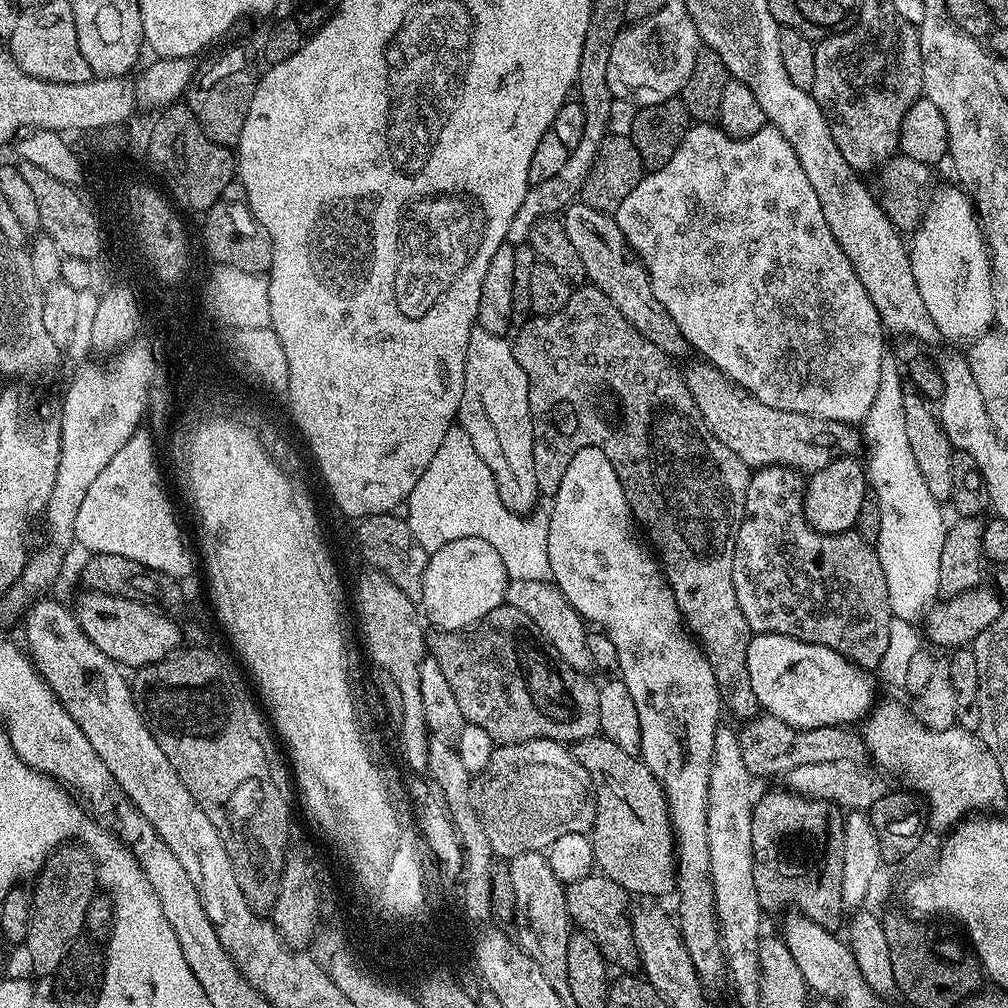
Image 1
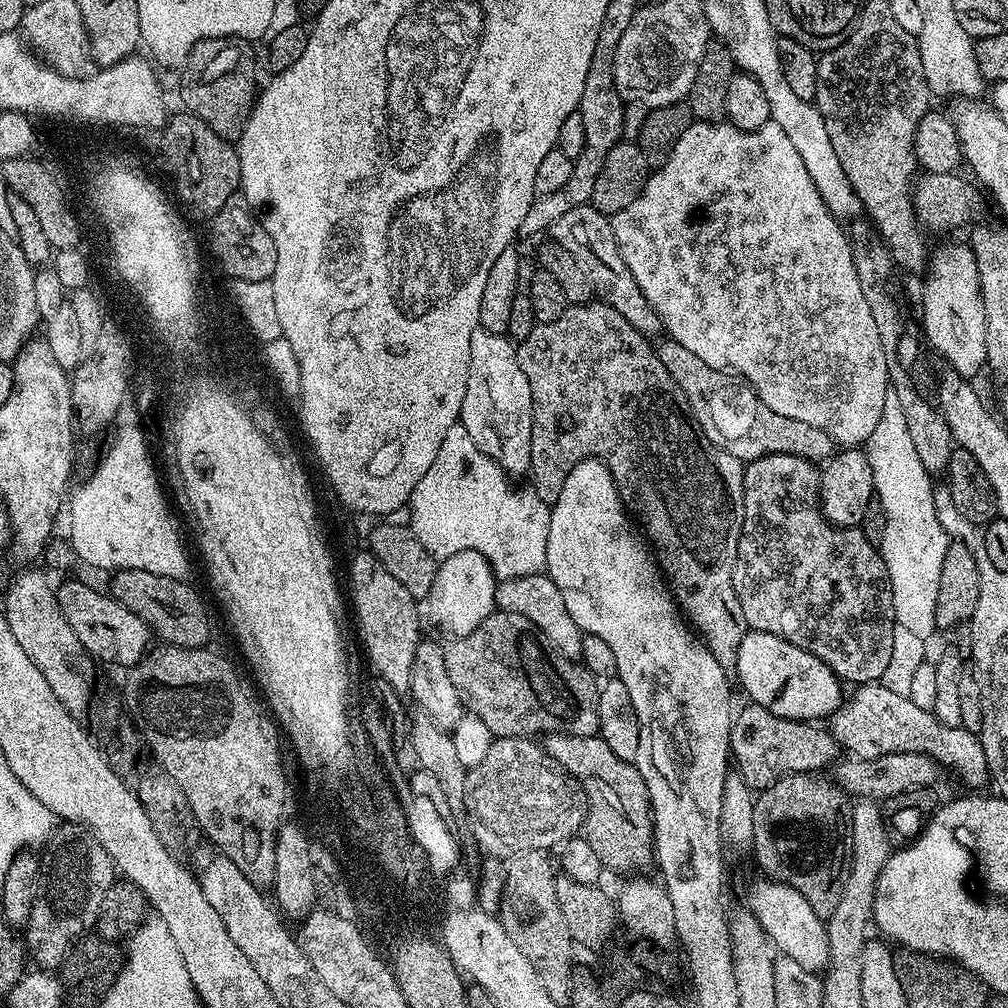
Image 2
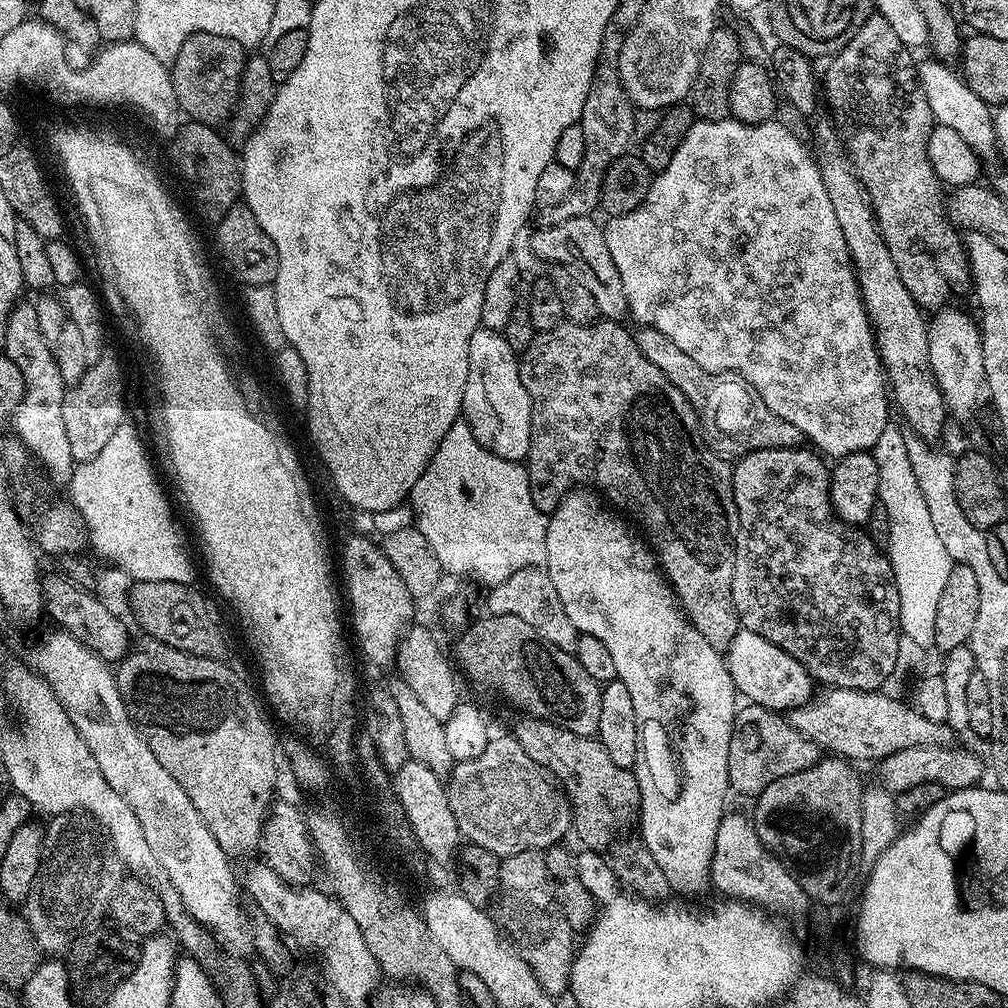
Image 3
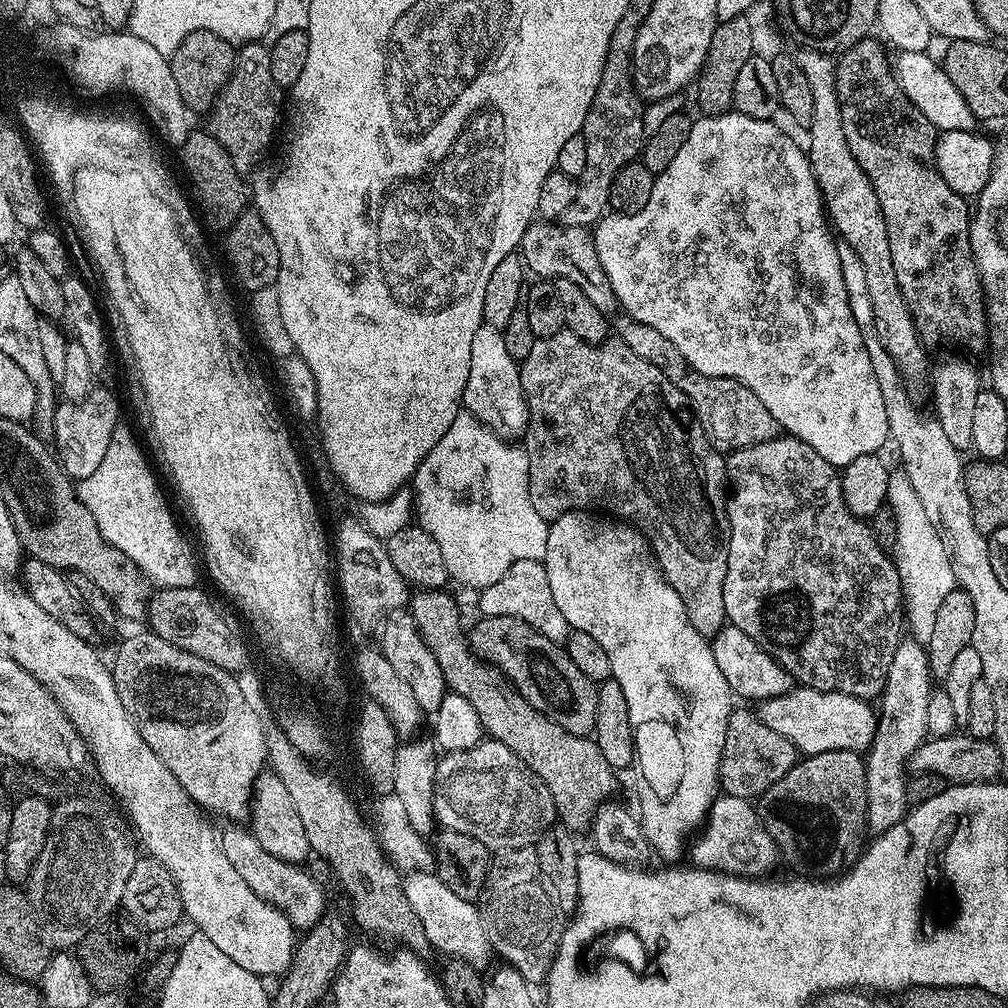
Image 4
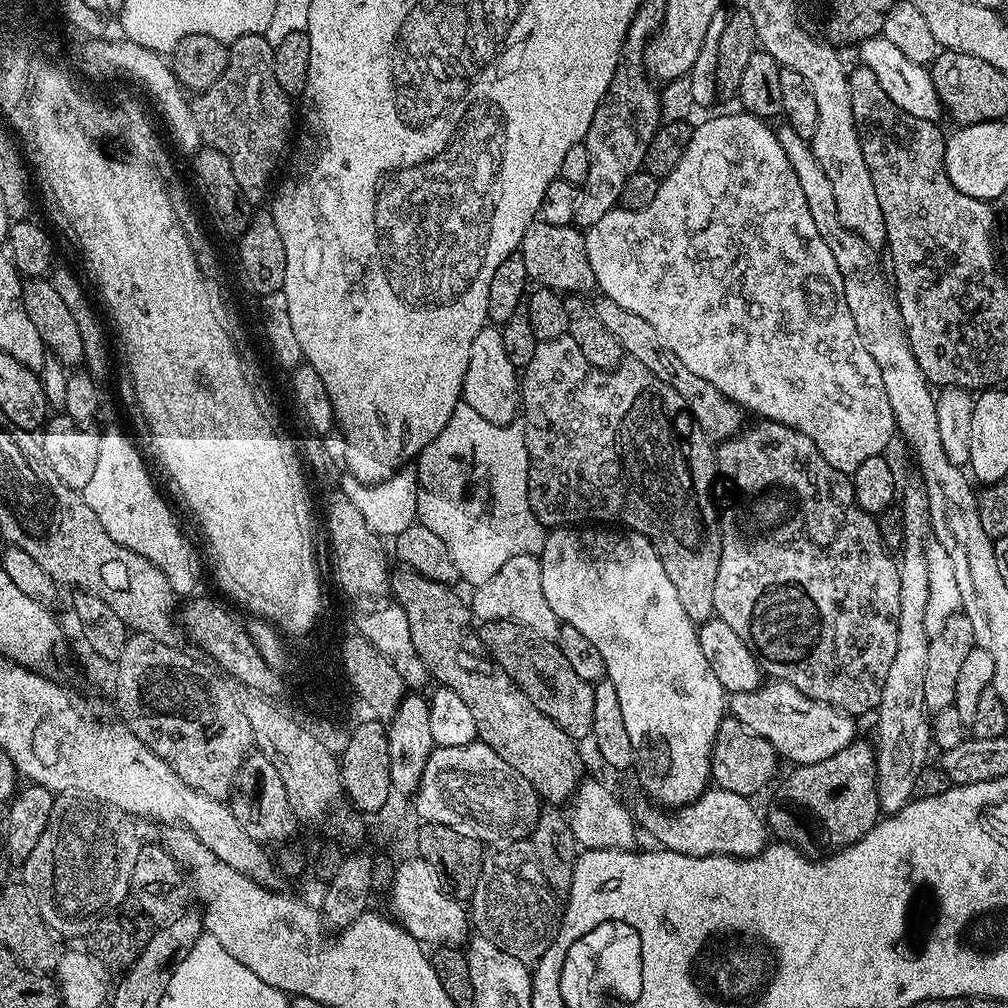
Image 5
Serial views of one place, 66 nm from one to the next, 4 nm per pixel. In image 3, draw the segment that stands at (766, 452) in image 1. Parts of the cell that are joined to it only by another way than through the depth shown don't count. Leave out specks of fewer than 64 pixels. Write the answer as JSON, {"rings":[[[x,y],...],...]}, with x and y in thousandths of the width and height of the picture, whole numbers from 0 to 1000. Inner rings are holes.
{"rings":[[[636,324],[630,330],[633,347],[677,387],[680,395],[687,400],[687,406],[694,416],[695,426],[701,436],[702,443],[713,448],[719,454],[733,454],[748,446],[761,444],[788,444],[799,439],[799,433],[794,430],[792,423],[780,419],[780,415],[772,415],[760,399],[756,399],[756,391],[748,387],[748,383],[738,373],[730,369],[705,369],[696,367],[685,351],[673,347],[673,342],[665,339],[657,327]]]}

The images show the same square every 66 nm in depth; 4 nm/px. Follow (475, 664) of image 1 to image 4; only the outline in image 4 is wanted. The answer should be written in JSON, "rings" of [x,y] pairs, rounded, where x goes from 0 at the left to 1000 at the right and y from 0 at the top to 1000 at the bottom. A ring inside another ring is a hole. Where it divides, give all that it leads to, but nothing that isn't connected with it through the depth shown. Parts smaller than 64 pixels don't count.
{"rings":[[[476,611],[473,616],[473,619],[469,623],[465,622],[462,627],[468,648],[476,655],[490,660],[516,686],[518,692],[522,692],[522,696],[530,700],[530,704],[554,716],[558,724],[565,724],[565,728],[586,731],[589,727],[589,712],[593,708],[592,676],[581,673],[581,669],[577,669],[577,665],[573,665],[573,661],[565,657],[563,648],[557,640],[546,637],[546,633],[534,629],[534,625],[522,621],[522,617],[505,611]]]}

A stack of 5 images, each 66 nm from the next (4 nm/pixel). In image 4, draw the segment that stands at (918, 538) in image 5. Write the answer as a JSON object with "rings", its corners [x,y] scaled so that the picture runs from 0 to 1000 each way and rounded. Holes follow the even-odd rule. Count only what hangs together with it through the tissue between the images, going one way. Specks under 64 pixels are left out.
{"rings":[[[904,633],[894,634],[874,687],[868,732],[859,748],[860,815],[866,828],[890,818],[902,803],[901,759],[921,730],[920,701],[925,688],[920,644]]]}

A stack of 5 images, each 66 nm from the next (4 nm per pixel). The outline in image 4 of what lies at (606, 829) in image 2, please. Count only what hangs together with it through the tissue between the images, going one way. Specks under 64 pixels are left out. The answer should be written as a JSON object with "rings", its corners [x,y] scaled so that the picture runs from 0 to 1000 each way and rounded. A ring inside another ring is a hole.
{"rings":[[[432,583],[410,586],[407,591],[407,606],[410,617],[417,623],[423,641],[427,641],[427,649],[431,649],[431,653],[435,653],[435,661],[438,661],[438,673],[444,679],[444,686],[452,687],[458,692],[462,692],[462,696],[470,700],[470,705],[474,708],[474,716],[478,716],[481,727],[487,733],[498,736],[498,740],[506,743],[543,780],[546,784],[546,792],[550,792],[555,816],[568,827],[574,827],[578,821],[580,824],[586,818],[592,802],[600,797],[606,791],[603,789],[610,784],[612,767],[603,759],[601,752],[597,752],[597,744],[593,744],[590,733],[565,728],[565,724],[558,724],[554,716],[530,704],[530,700],[526,700],[526,696],[518,692],[516,686],[490,660],[476,655],[468,648],[461,620],[456,620],[456,603],[452,600],[451,593],[443,591],[442,588],[443,586]]]}

